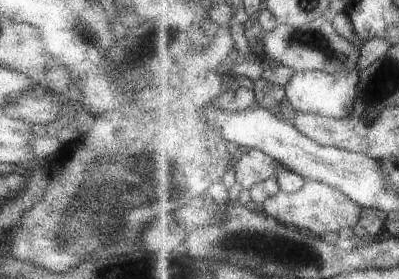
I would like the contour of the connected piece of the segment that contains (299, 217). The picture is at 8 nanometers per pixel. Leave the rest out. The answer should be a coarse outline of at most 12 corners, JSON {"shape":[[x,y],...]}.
{"shape":[[310,179],[264,203],[268,215],[308,233],[354,228],[364,208]]}

